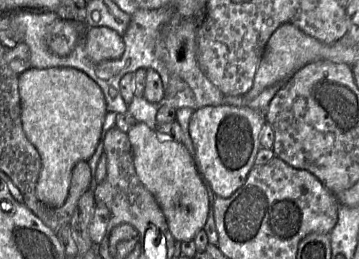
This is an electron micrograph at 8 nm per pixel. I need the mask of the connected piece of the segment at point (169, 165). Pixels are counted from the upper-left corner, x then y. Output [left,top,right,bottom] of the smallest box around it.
[127,122,209,242]

